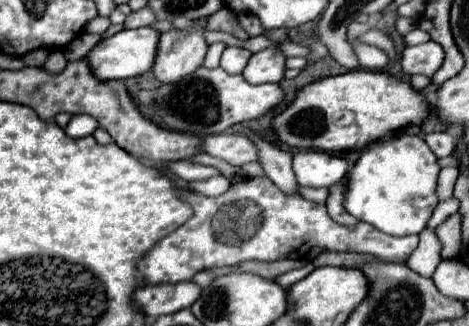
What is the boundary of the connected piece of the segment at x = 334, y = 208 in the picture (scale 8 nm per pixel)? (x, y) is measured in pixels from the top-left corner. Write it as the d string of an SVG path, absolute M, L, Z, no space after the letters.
M341 178L337 182L337 186L331 186L325 206L327 206L327 212L331 214L331 218L335 222L345 224L345 226L353 226L353 224L357 224L357 218L347 214L347 210L343 206L343 190L347 190L347 178Z

